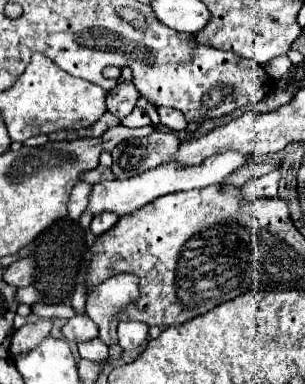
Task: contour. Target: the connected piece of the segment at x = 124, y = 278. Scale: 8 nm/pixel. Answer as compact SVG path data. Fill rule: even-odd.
M120 273L94 285L86 299L86 315L98 325L100 339L106 345L116 343L116 325L124 309L140 297L136 275Z

